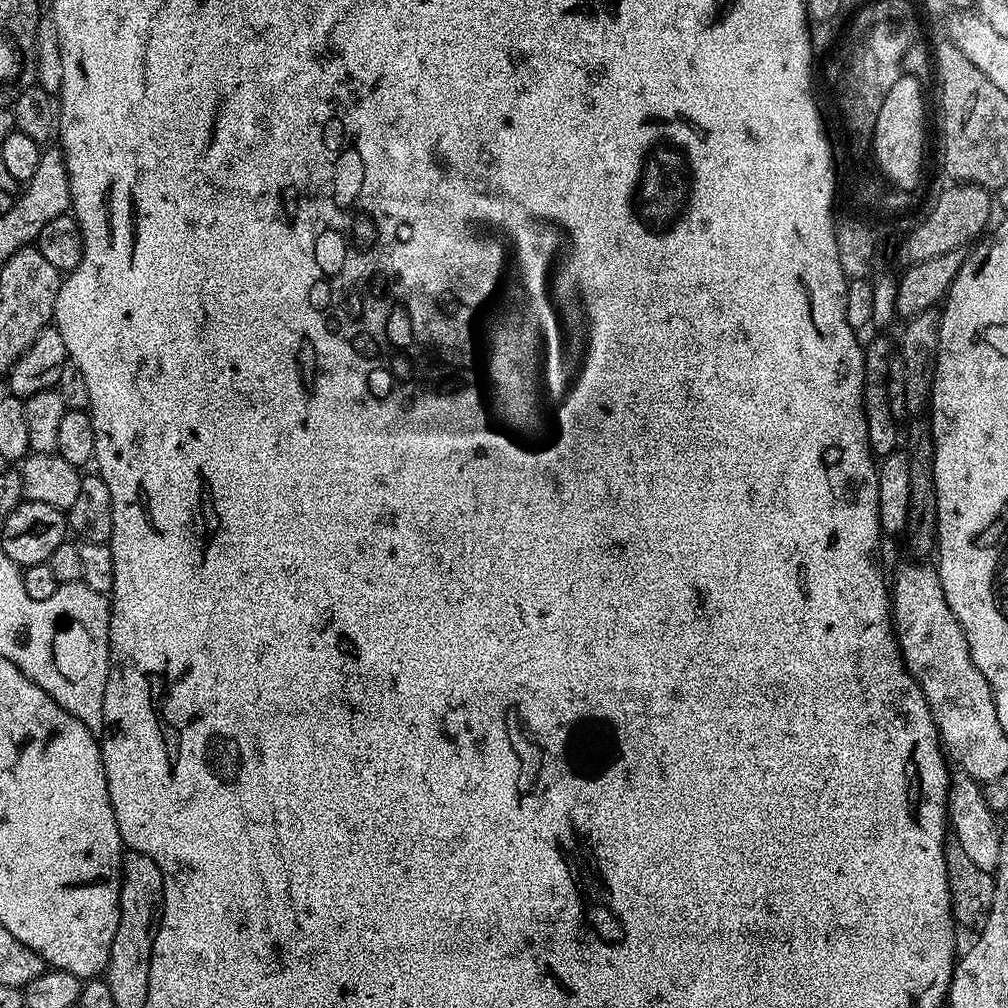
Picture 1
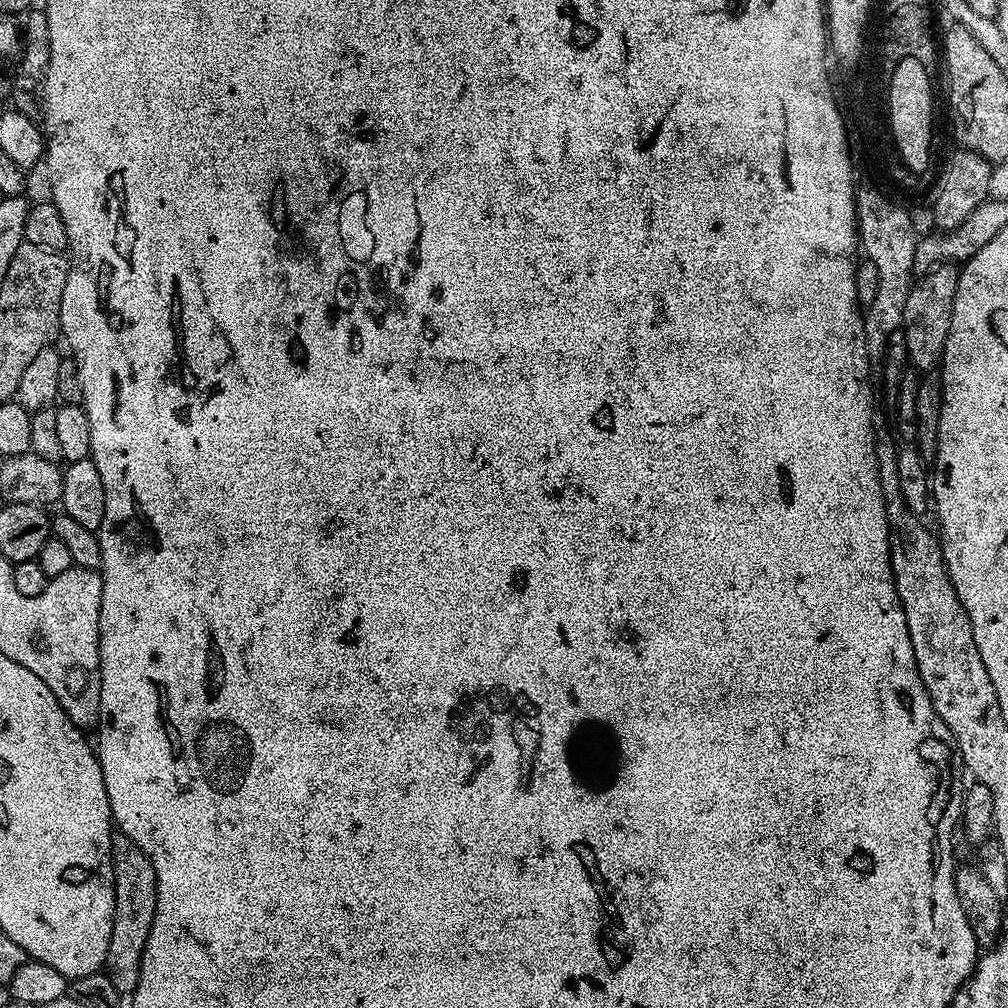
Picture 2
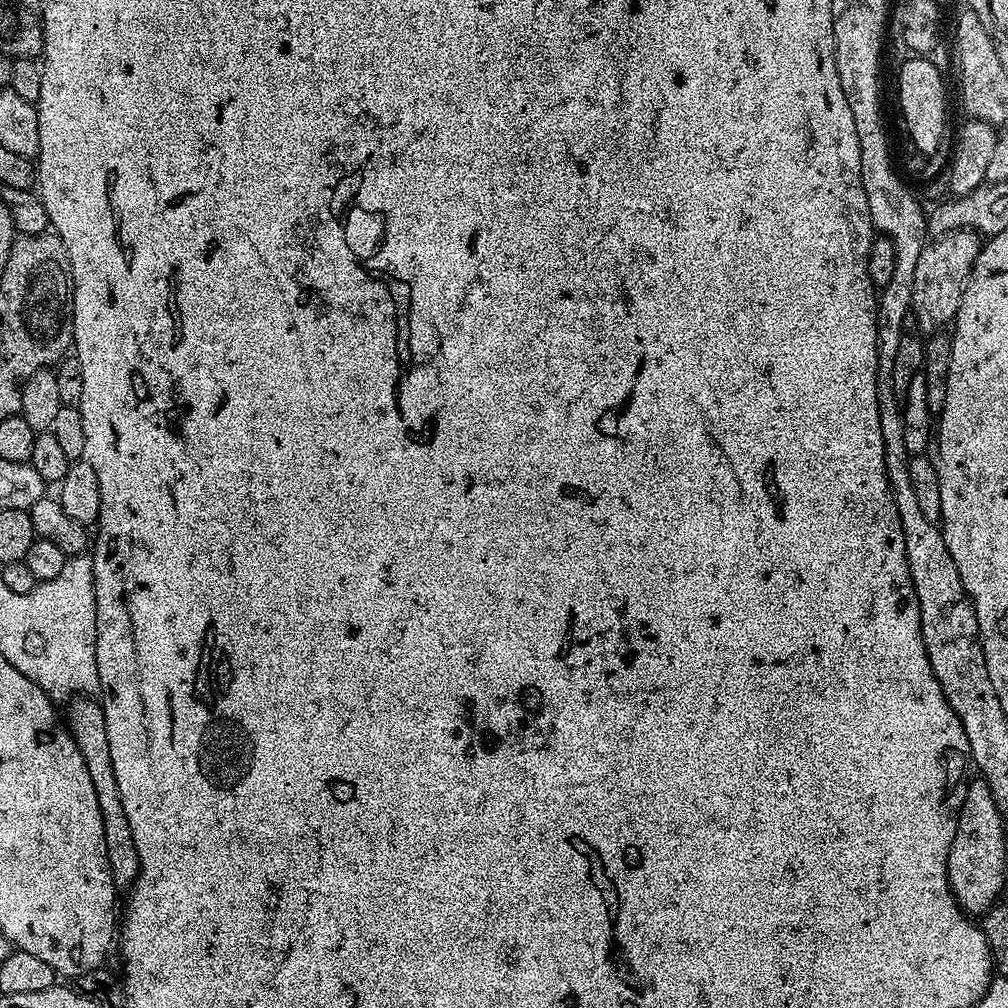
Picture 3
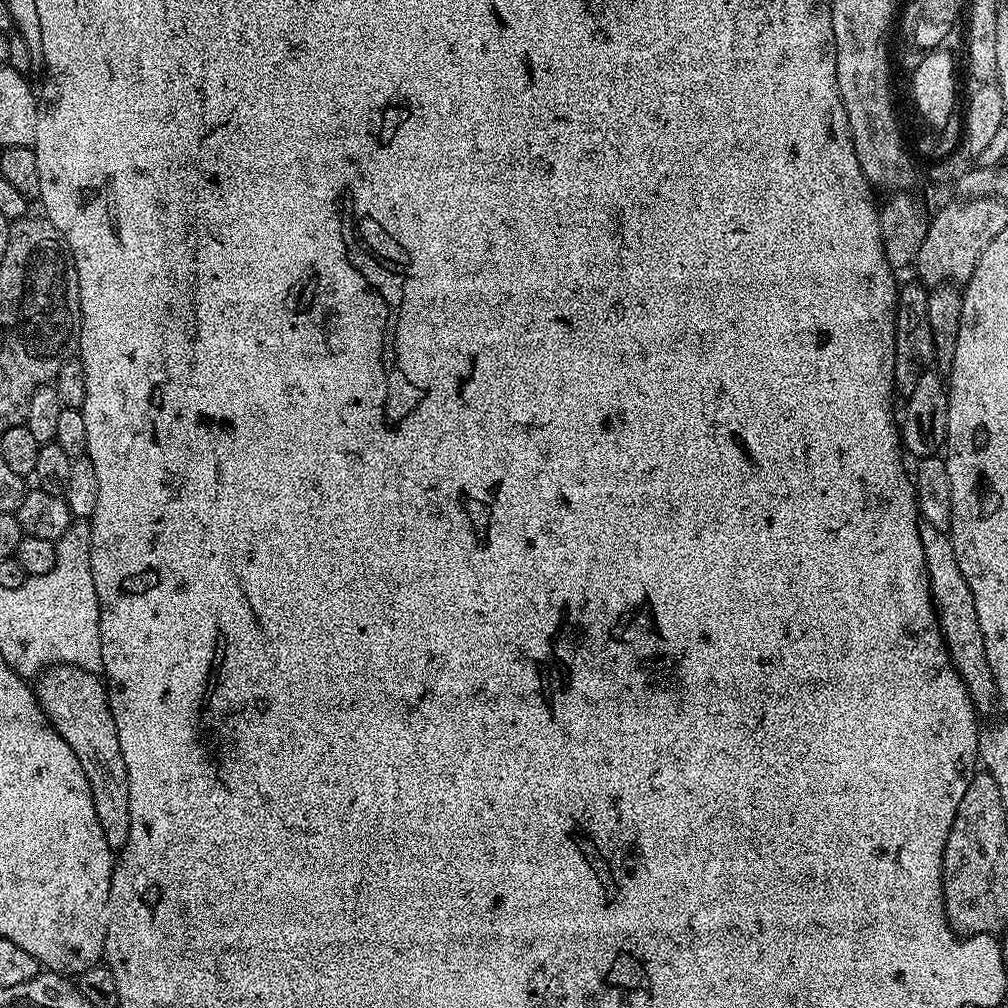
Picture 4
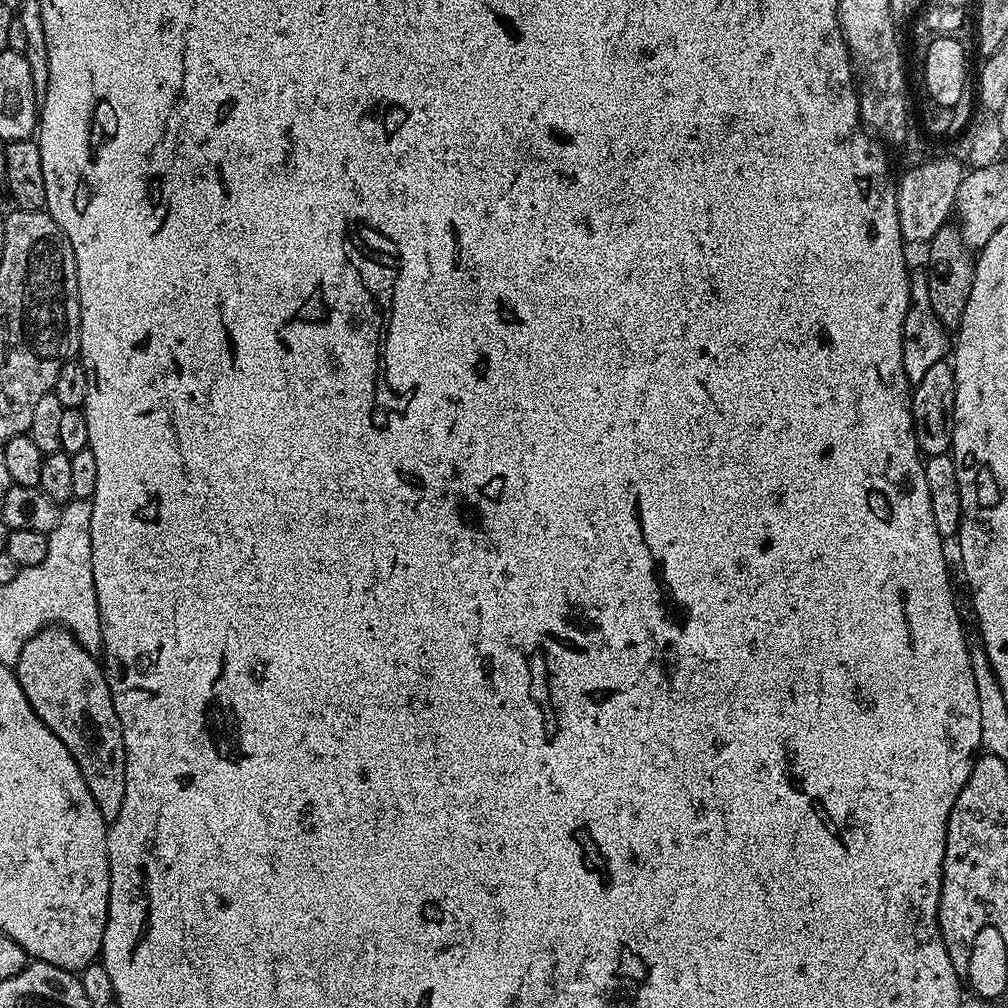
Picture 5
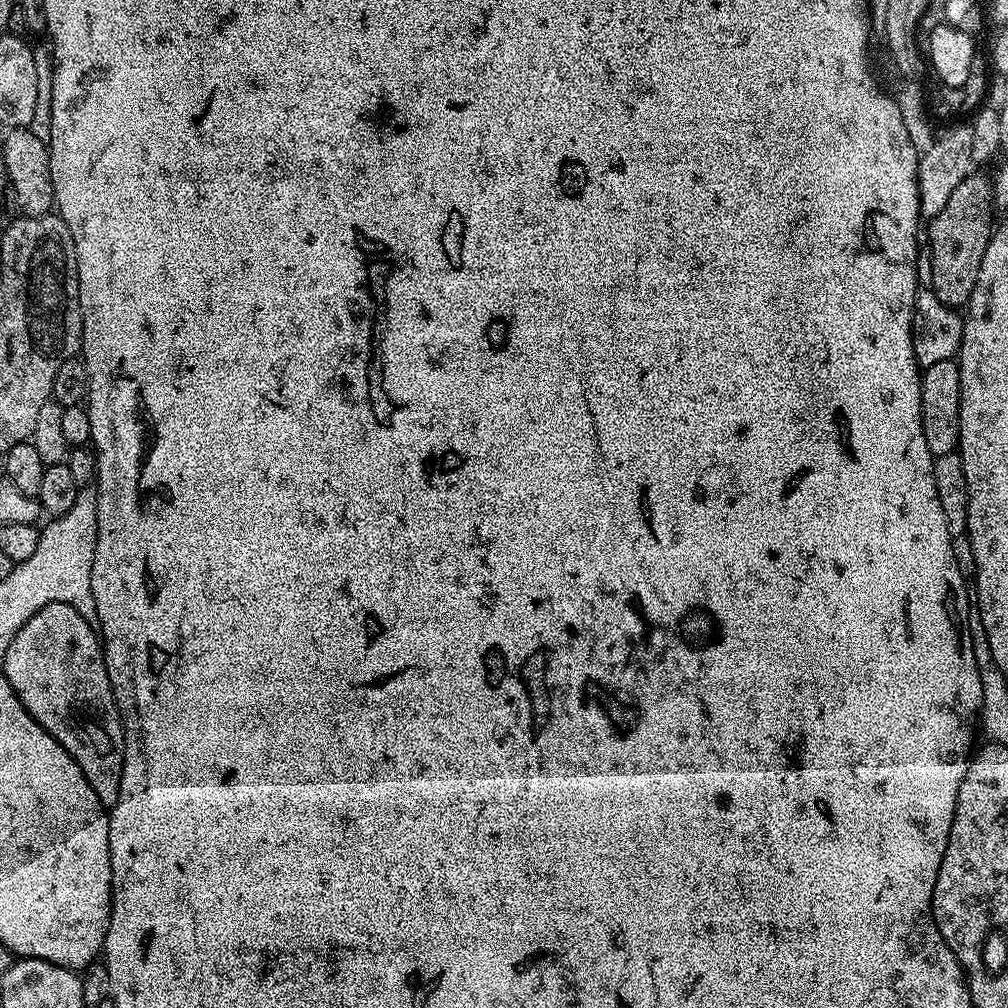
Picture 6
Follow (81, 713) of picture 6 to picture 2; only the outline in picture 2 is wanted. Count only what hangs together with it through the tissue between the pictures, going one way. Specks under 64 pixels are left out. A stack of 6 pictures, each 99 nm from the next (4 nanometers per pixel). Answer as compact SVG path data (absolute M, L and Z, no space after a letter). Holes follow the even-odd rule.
M122 834L112 837L112 869L114 870L114 918L110 930L110 946L106 950L104 968L110 982L118 986L122 994L130 994L138 986L142 954L146 950L146 942L150 938L150 930L154 926L154 914L158 902L158 882L154 874L154 866L130 838Z

